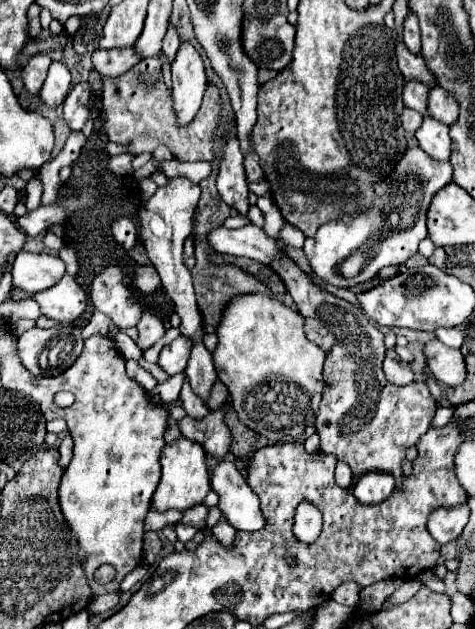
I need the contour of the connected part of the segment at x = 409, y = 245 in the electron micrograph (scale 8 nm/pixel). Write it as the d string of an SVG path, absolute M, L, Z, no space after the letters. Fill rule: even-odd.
M407 148L405 156L397 162L395 172L387 182L375 186L375 202L361 216L345 216L339 222L323 224L315 236L307 238L303 252L313 268L313 274L325 284L337 288L351 288L355 284L371 280L381 268L393 264L405 264L409 256L417 252L419 242L427 236L425 214L431 202L431 196L451 182L451 164L437 162L427 156L421 148ZM359 248L363 248L363 268L357 276L345 278L341 264Z

